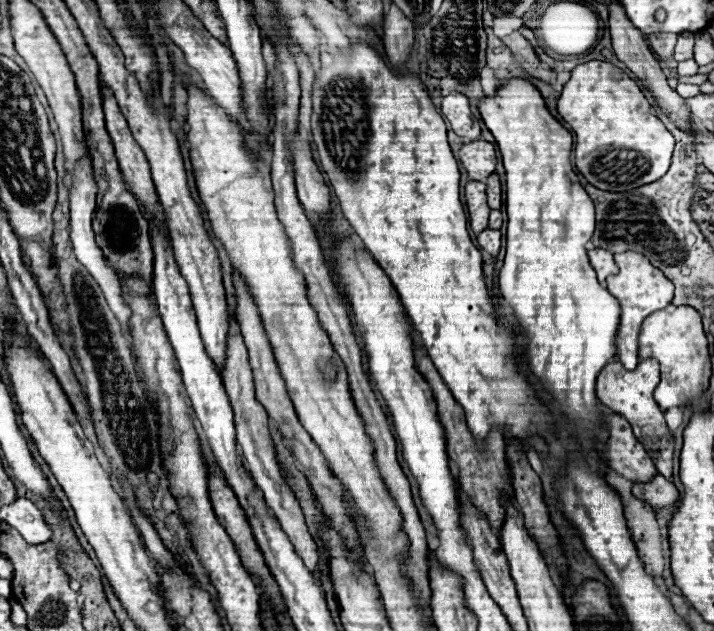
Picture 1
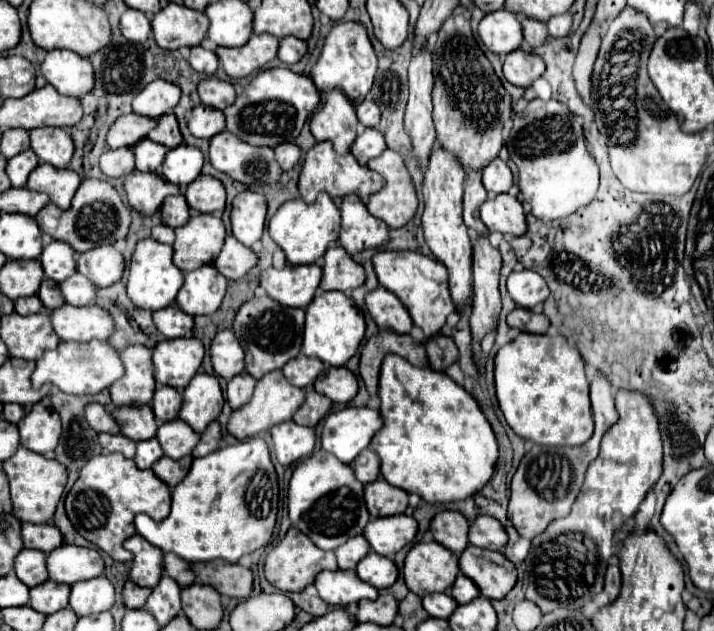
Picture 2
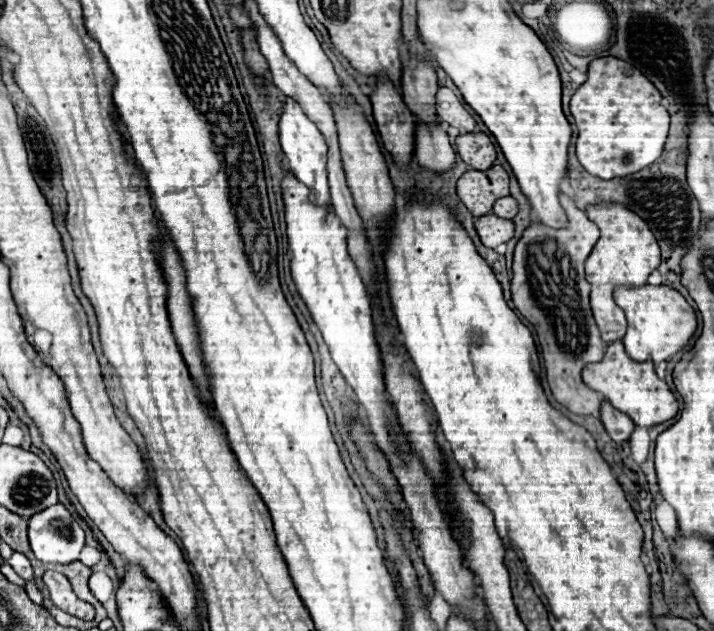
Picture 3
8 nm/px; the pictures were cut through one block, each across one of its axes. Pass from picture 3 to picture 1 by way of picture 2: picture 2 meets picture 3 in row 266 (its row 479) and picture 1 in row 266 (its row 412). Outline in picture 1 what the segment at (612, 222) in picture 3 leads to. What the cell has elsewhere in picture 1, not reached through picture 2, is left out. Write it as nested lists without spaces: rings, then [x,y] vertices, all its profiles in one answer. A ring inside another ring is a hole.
[[[620,252],[614,254],[616,264],[620,268],[618,274],[608,276],[608,290],[612,296],[620,302],[620,324],[616,334],[616,360],[624,364],[626,370],[634,370],[638,366],[638,334],[640,326],[646,316],[650,316],[656,310],[666,308],[674,298],[674,284],[656,268],[650,264],[648,258],[644,258],[640,252]]]

